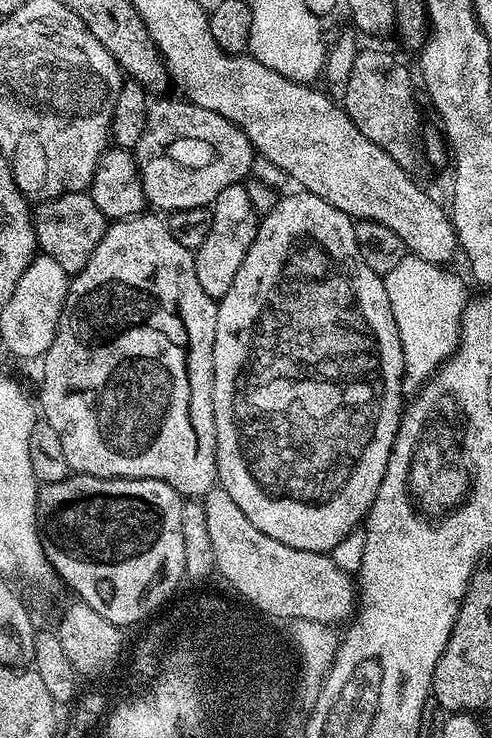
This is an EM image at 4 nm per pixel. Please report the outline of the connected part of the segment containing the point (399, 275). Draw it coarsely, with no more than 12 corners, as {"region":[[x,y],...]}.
{"region":[[405,254],[383,273],[404,355],[423,385],[460,342],[470,296]]}

